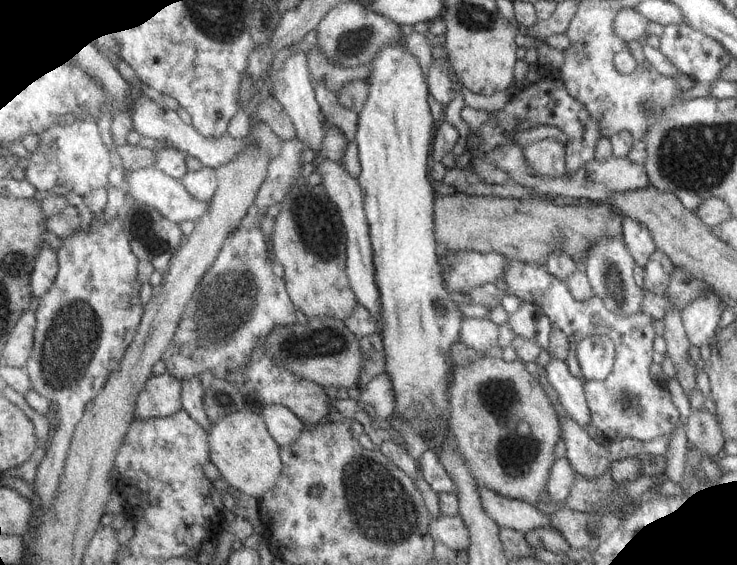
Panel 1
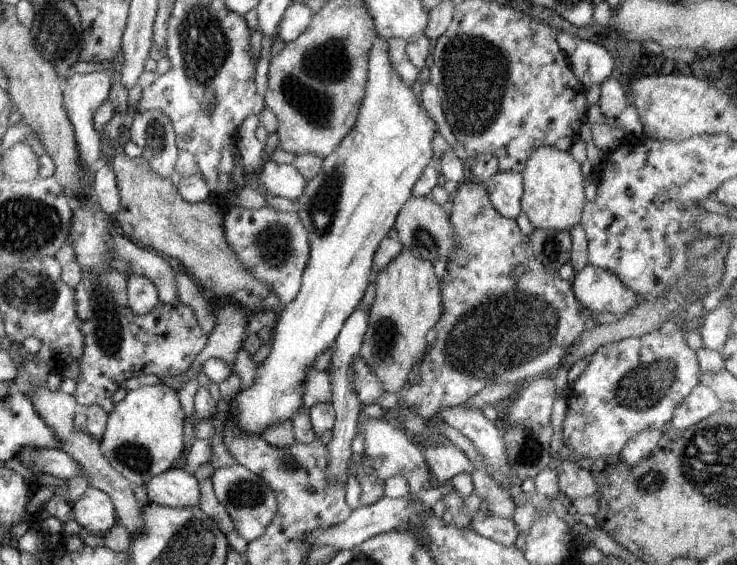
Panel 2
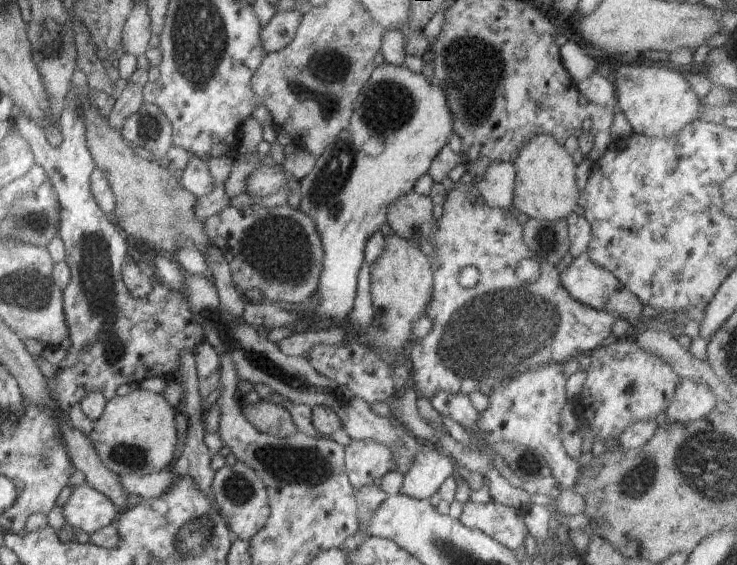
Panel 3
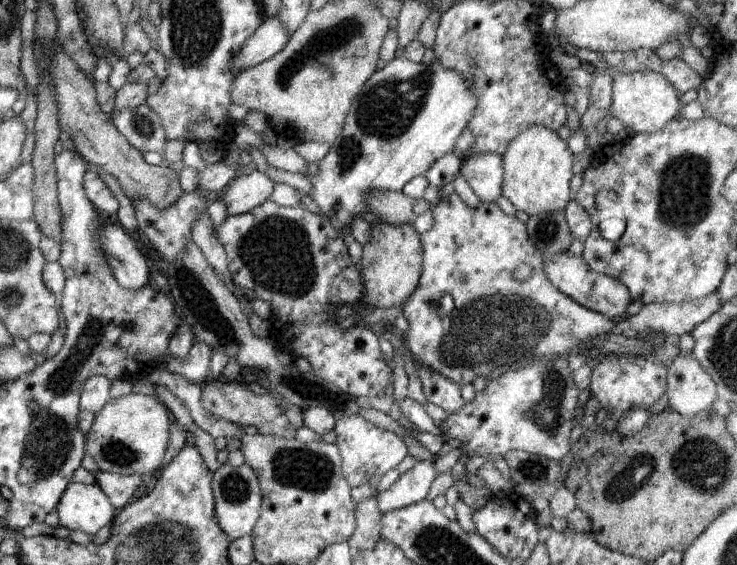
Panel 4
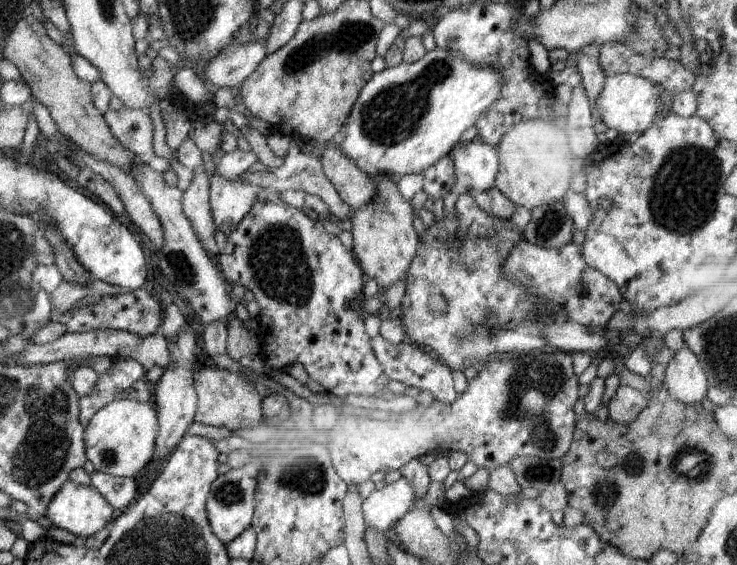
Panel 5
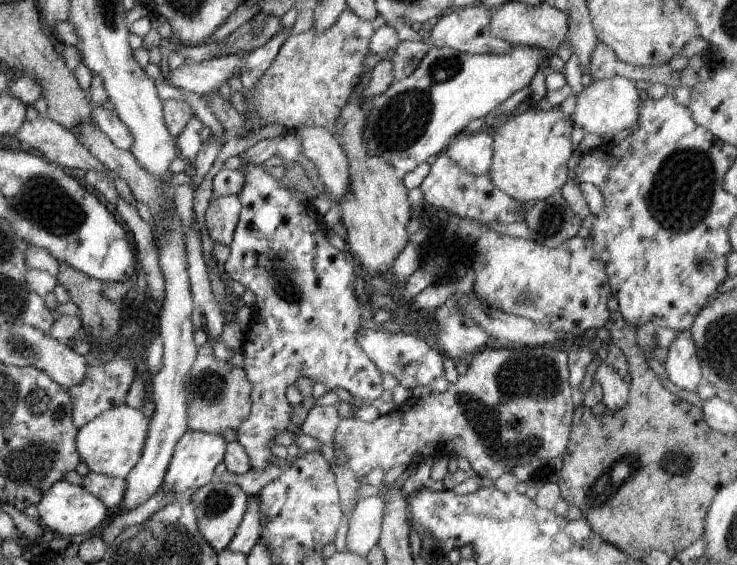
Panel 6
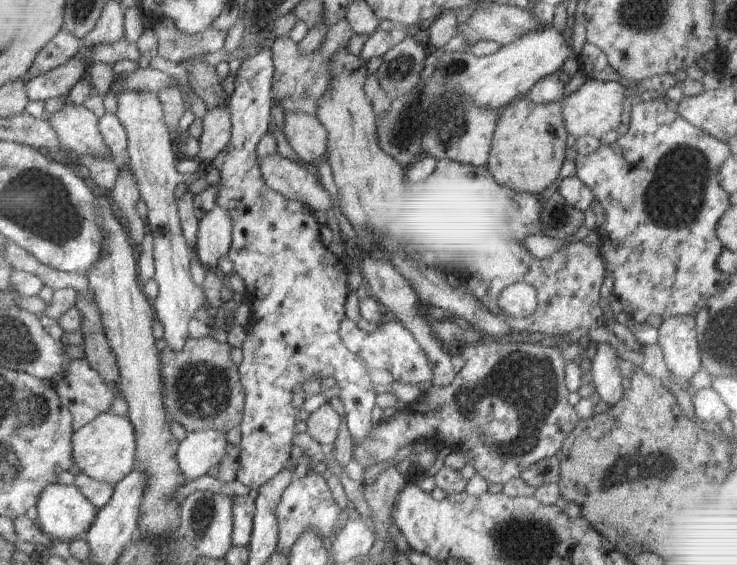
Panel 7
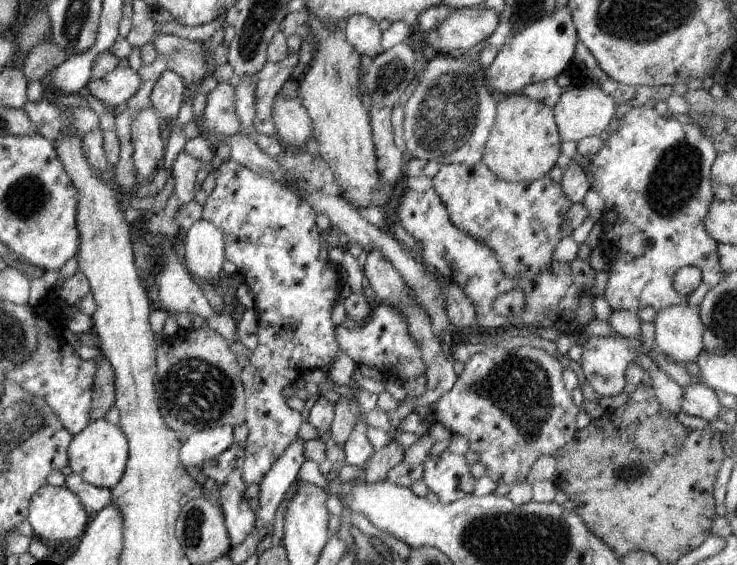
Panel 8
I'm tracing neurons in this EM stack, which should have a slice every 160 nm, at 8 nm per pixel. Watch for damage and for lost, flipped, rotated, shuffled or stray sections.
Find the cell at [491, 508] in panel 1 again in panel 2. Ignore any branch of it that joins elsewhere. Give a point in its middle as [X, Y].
[349, 209]

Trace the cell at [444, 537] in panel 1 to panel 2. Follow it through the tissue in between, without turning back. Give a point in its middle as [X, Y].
[397, 13]

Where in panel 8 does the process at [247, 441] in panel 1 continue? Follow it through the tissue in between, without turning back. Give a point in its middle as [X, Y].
[525, 143]

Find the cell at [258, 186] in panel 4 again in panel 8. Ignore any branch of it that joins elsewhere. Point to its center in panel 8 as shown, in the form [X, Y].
[204, 255]

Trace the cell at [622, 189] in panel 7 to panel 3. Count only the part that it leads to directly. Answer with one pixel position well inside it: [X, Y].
[655, 205]

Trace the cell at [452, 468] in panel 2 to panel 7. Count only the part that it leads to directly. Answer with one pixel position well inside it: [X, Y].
[357, 539]

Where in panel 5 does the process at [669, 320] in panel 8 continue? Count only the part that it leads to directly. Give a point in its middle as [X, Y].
[684, 376]

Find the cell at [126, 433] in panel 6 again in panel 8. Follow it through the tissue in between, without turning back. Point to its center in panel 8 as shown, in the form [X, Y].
[99, 453]

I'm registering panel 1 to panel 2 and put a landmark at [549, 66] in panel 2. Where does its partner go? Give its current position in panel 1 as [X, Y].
[324, 561]

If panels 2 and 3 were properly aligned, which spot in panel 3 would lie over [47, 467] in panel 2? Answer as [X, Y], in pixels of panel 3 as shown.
[47, 467]

